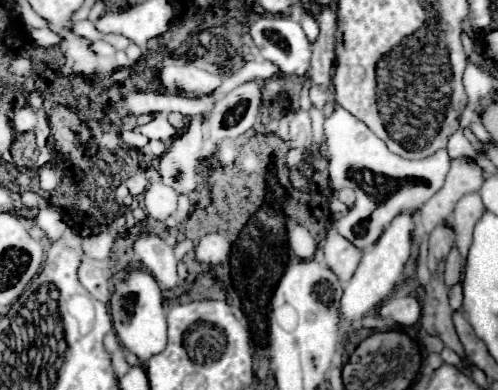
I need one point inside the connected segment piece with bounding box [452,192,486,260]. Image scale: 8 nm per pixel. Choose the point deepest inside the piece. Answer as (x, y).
(469, 208)

